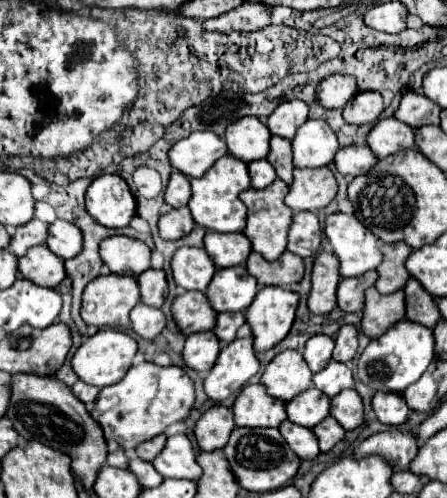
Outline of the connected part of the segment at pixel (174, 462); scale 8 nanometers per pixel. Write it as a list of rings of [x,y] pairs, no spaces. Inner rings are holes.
[[[185,434],[167,438],[165,448],[159,452],[159,456],[155,456],[151,464],[163,478],[185,478],[193,482],[201,478],[201,468],[195,462],[195,452]]]

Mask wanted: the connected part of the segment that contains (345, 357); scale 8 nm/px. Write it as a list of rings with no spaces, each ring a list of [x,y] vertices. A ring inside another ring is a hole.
[[[351,324],[341,326],[337,338],[335,338],[335,350],[333,350],[333,360],[335,362],[349,362],[355,352],[357,352],[357,328]]]

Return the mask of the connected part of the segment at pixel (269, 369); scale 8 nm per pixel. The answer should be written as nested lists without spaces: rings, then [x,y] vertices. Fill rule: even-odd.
[[[285,350],[265,366],[261,384],[267,388],[267,394],[289,402],[311,386],[311,376],[313,374],[303,356],[297,350]]]

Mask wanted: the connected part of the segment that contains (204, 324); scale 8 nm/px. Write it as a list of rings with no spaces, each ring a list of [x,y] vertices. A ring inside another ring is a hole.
[[[185,292],[177,296],[171,304],[171,312],[173,320],[185,336],[211,330],[215,326],[217,312],[211,310],[203,292]]]

